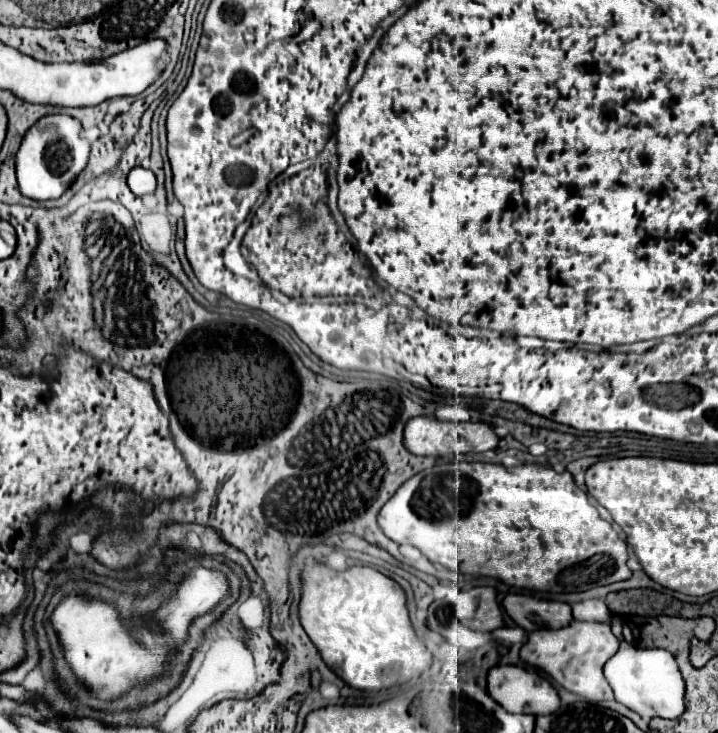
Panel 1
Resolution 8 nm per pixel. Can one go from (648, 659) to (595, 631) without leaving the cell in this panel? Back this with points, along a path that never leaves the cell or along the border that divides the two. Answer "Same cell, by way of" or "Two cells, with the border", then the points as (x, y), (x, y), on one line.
Two cells, with the border (611, 625), (613, 634), (620, 640), (619, 651), (604, 667), (605, 678), (613, 692)

